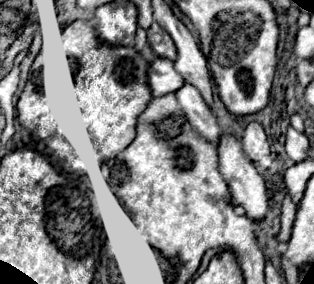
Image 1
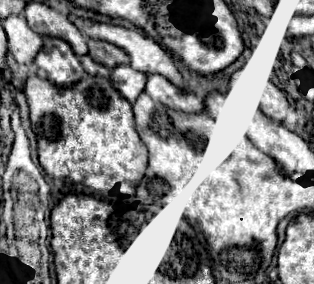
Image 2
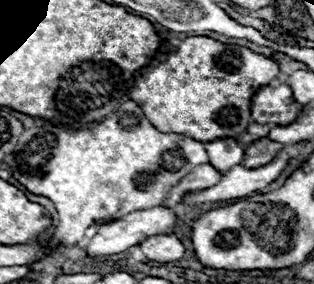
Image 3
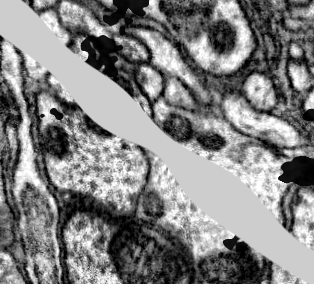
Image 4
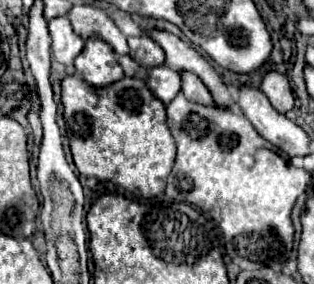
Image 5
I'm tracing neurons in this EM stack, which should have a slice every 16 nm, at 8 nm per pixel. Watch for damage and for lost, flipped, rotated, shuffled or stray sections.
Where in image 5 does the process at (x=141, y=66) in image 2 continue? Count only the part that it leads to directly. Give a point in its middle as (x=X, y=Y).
(x=181, y=57)

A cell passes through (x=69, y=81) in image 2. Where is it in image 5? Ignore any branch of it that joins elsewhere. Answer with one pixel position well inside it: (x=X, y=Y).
(x=98, y=64)

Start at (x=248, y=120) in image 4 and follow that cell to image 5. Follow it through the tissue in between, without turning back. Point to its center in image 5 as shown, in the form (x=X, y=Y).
(x=290, y=138)

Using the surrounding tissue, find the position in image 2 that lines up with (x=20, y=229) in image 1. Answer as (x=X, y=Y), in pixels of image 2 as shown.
(x=101, y=264)

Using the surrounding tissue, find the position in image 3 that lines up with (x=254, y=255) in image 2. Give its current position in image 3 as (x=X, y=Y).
(x=32, y=165)

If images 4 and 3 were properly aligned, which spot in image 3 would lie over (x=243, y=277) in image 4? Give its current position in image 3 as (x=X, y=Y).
(x=20, y=161)

